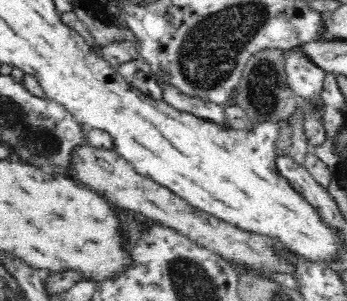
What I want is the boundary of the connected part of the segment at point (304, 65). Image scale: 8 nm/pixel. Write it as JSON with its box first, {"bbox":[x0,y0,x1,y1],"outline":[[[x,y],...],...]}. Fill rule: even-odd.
{"bbox":[284,46,326,99],"outline":[[[304,46],[284,51],[289,85],[300,99],[320,97],[326,71],[305,52]]]}

